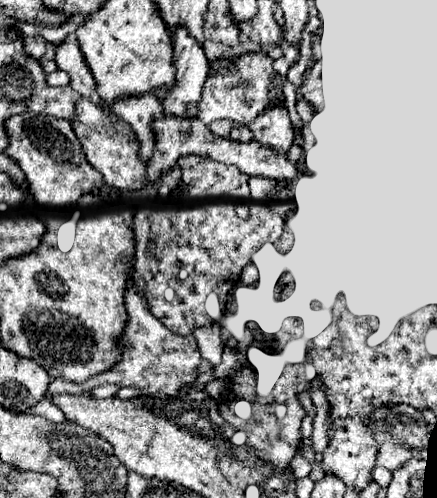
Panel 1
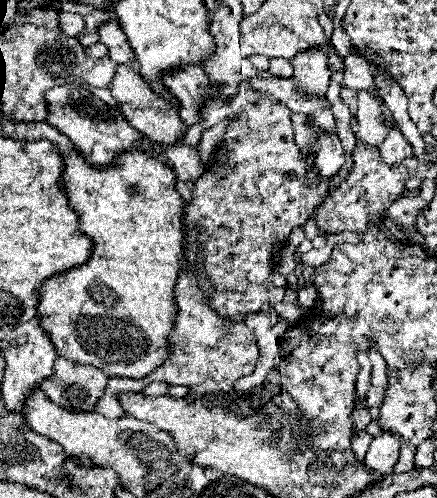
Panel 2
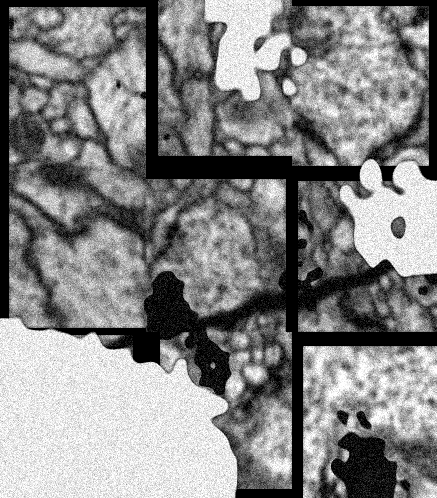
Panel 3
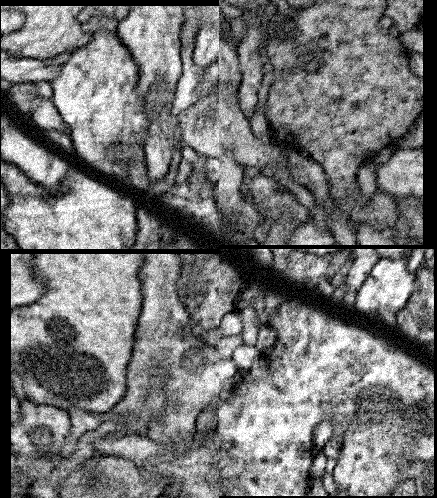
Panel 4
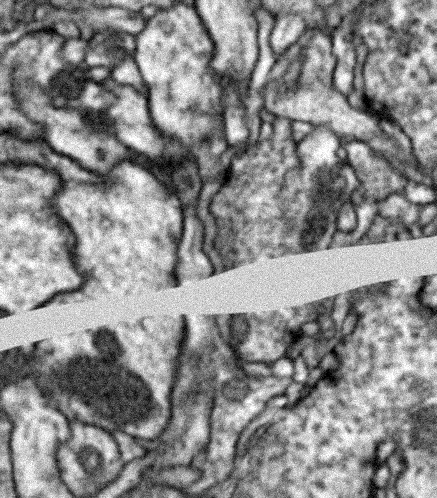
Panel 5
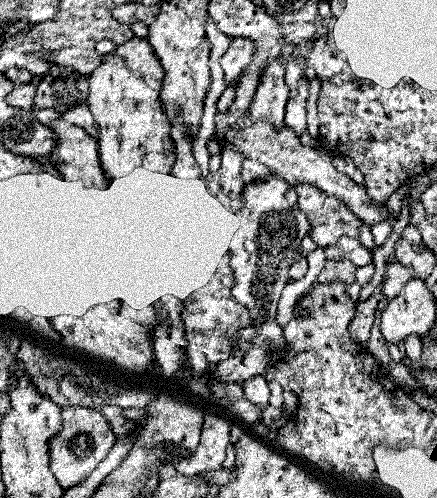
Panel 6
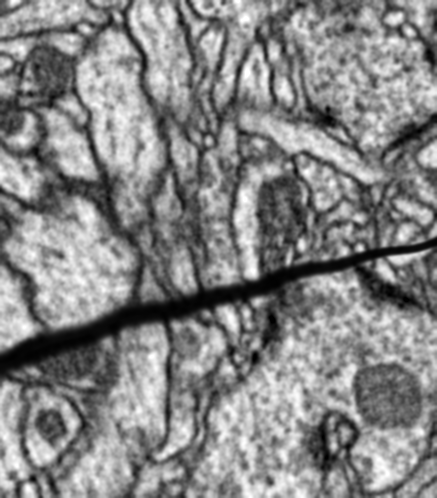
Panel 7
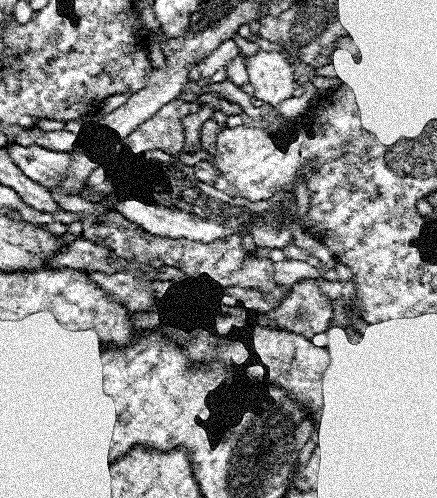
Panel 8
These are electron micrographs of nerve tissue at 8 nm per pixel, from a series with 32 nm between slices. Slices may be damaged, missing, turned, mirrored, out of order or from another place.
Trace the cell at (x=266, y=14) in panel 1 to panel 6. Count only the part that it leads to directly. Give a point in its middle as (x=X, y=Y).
(x=270, y=104)

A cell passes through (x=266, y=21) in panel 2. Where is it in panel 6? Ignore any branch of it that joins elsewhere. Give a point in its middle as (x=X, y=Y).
(x=281, y=151)

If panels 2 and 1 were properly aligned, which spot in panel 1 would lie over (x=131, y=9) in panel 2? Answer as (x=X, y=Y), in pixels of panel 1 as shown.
(x=92, y=36)

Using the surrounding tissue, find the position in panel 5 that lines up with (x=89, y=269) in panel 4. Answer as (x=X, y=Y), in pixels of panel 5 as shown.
(x=131, y=264)

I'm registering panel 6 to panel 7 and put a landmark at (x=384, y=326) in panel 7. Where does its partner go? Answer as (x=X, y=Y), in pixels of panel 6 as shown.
(x=369, y=415)

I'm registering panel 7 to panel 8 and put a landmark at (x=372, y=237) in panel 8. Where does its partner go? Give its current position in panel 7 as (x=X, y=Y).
(x=287, y=383)

